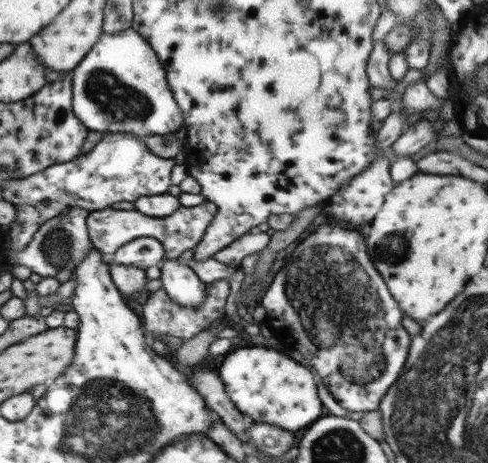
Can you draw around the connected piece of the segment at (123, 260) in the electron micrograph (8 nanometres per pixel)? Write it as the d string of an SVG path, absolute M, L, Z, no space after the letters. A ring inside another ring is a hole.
M139 237L126 243L116 251L115 263L120 265L134 265L140 269L161 266L166 252L165 247L155 237Z

